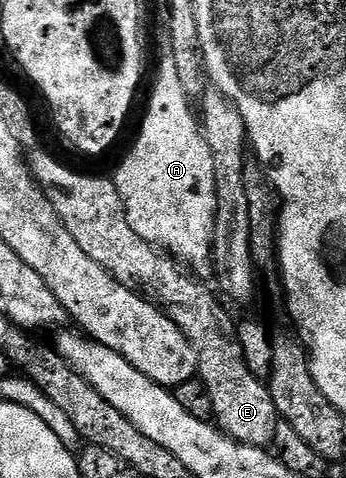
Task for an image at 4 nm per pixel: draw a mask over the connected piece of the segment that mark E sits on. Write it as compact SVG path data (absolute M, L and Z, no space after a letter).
M39 147L32 152L29 159L30 171L33 179L40 185L41 191L51 203L56 215L63 221L64 227L75 243L79 245L87 257L91 257L113 279L119 281L124 287L131 288L142 298L148 299L154 306L159 307L183 333L190 346L197 377L211 397L214 424L237 443L249 444L251 447L266 448L270 446L279 422L279 416L274 407L274 402L271 401L268 386L249 371L248 362L240 354L237 327L235 323L233 325L230 315L222 311L214 295L195 279L196 276L190 275L191 277L189 277L187 275L189 273L178 262L159 252L153 244L143 241L130 228L121 194L112 178L103 179L75 173L61 165L42 149Z

